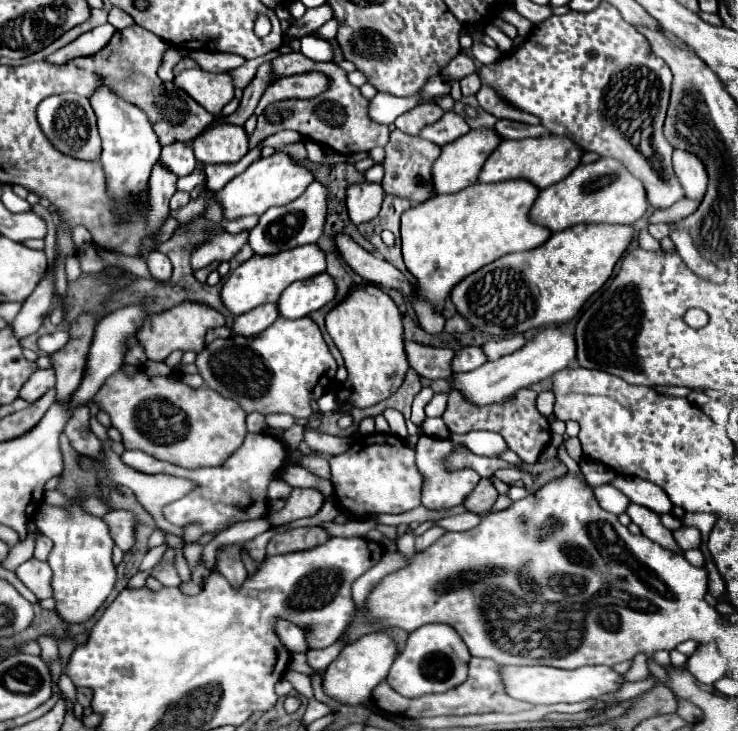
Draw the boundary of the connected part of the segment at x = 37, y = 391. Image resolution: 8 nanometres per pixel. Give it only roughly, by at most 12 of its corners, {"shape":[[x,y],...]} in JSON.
{"shape":[[38,369],[20,389],[28,403],[56,385],[56,371]]}

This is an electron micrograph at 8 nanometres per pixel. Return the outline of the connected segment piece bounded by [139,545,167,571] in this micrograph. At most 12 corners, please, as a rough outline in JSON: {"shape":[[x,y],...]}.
{"shape":[[165,545],[148,551],[139,571],[145,571],[158,563],[166,552]]}

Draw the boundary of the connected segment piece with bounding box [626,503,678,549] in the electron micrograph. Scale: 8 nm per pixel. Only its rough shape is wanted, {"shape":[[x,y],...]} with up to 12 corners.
{"shape":[[630,503],[626,513],[642,533],[664,547],[674,545],[658,513]]}

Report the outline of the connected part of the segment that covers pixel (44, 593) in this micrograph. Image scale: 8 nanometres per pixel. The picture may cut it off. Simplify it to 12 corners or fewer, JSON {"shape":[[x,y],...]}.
{"shape":[[32,557],[16,575],[38,597],[52,597],[52,569]]}

